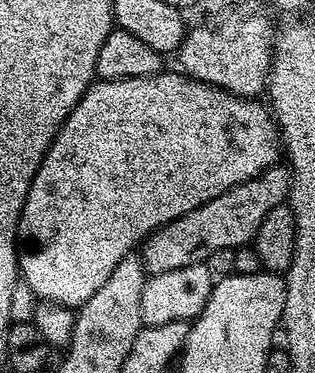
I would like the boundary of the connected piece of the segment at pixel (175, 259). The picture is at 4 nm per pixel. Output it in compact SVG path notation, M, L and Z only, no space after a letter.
M276 165L265 169L263 174L221 193L221 197L213 197L205 205L169 221L164 227L158 227L151 232L141 244L141 258L143 269L148 276L157 273L169 273L169 269L185 269L194 263L204 262L209 253L214 253L217 249L229 249L230 247L246 247L254 240L255 234L261 228L261 221L271 209L277 208L288 202L291 194L291 173L286 166Z

